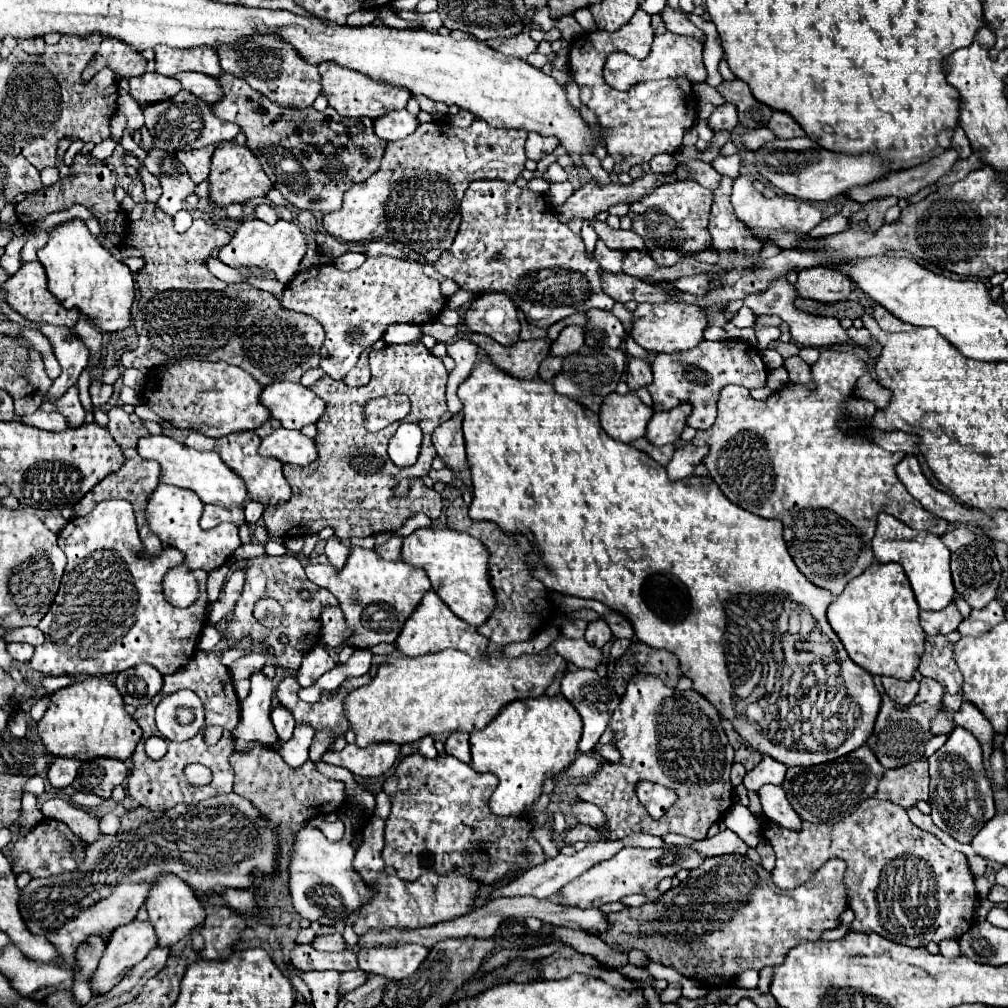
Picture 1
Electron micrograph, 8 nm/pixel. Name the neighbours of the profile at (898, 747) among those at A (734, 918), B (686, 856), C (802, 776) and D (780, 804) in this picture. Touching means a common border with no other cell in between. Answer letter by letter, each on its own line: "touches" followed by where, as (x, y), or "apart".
A: apart
B: apart
C: touches (876, 757)
D: apart

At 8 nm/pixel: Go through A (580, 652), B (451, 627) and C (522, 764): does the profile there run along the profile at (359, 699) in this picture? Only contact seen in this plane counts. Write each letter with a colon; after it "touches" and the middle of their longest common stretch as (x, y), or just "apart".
A: touches (560, 655)
B: touches (441, 651)
C: touches (504, 706)

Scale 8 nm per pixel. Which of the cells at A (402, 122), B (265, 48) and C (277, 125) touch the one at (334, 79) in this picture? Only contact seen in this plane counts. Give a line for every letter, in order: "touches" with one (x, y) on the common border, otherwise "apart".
A: touches (389, 111)
B: touches (320, 79)
C: touches (349, 117)

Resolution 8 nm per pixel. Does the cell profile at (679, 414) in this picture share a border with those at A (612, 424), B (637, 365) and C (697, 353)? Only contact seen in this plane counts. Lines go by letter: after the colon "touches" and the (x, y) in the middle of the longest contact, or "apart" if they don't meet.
A: touches (647, 423)
B: apart
C: touches (674, 407)

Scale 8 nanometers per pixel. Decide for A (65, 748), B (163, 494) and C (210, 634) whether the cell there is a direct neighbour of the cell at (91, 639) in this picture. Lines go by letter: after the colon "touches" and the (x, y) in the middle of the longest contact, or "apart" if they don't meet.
A: touches (93, 676)
B: touches (179, 550)
C: touches (198, 637)

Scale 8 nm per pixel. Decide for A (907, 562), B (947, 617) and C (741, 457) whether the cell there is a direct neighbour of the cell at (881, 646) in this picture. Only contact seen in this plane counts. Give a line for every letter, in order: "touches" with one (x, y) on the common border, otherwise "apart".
A: touches (906, 577)
B: touches (921, 625)
C: touches (853, 579)

